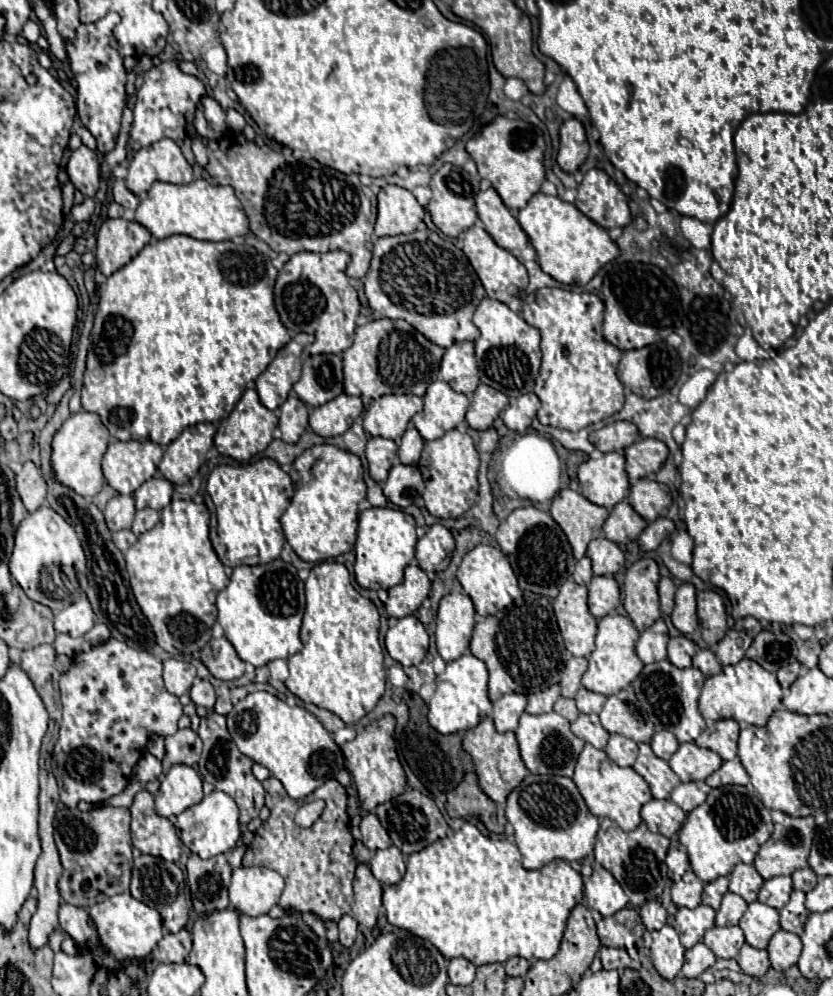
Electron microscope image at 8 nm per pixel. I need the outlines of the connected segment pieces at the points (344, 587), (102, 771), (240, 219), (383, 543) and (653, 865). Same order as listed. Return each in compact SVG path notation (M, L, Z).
M334 560L320 562L310 570L310 576L306 580L306 612L302 620L300 640L304 648L288 658L290 676L284 682L286 688L298 696L304 702L312 702L318 708L330 710L336 716L340 716L346 724L354 724L360 718L364 718L380 700L384 694L384 656L382 646L378 642L380 636L380 620L376 606L362 598L350 584L350 574L344 564L338 564Z
M110 638L88 652L78 654L72 660L68 672L60 676L60 696L64 706L64 716L60 724L60 738L54 746L54 774L60 786L60 800L66 808L76 808L80 800L88 804L100 804L116 794L120 794L132 774L132 768L146 752L146 742L152 734L172 736L178 730L178 720L182 716L182 704L172 696L162 682L162 662L146 650L130 648L126 642Z
M194 180L186 186L154 182L146 198L140 200L134 222L148 228L158 240L184 234L196 240L222 242L248 232L248 218L234 196L234 190L230 186L214 186L206 180Z
M368 508L358 518L358 538L354 544L354 576L362 588L388 590L402 582L404 568L414 560L416 522L410 514L394 508Z
M610 818L600 820L600 830L594 844L594 858L600 866L604 866L618 880L626 896L634 906L642 906L648 900L656 900L662 894L664 880L660 878L660 866L666 858L670 840L662 834L652 834L644 822L638 824L636 830L624 832Z

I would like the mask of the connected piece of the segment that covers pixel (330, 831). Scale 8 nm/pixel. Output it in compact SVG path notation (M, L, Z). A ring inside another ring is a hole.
M270 776L262 784L268 796L266 806L270 808L270 818L256 830L254 842L248 846L242 864L264 866L284 878L286 888L282 892L280 906L288 916L302 916L306 912L312 912L324 922L338 922L342 914L350 914L350 904L354 902L352 882L358 864L352 856L354 838L350 834L350 818L346 814L346 790L336 780L330 780L314 794L310 794L310 798L292 800L278 778ZM316 798L322 798L326 802L322 816L312 828L300 828L292 820L292 814L296 814L296 810L304 802Z

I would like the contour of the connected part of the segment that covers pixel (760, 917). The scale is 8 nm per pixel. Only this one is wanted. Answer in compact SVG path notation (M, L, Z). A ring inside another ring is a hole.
M762 902L748 904L748 910L740 918L740 928L746 936L746 942L754 948L766 948L774 932L780 930L778 912Z

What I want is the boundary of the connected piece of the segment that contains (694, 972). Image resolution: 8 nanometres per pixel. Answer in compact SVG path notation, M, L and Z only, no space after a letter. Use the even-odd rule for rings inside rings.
M698 942L690 950L686 950L686 962L682 966L682 974L686 978L698 978L706 968L714 966L714 962L716 962L714 952L706 944Z

